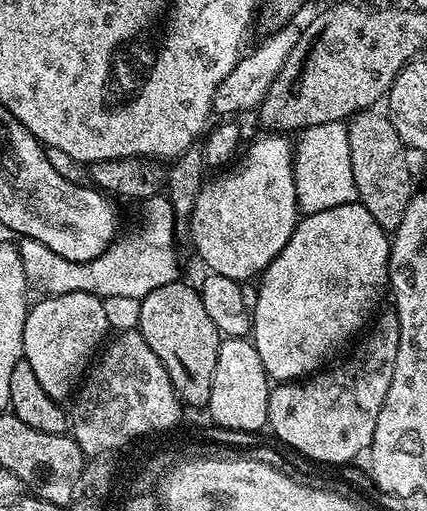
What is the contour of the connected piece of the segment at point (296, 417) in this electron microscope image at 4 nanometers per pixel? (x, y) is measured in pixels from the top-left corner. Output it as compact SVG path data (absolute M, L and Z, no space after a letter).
M395 310L383 311L375 316L374 322L367 328L368 336L353 349L352 356L345 363L321 369L303 381L276 383L269 390L268 427L298 454L317 459L320 463L348 465L356 461L363 451L365 454L371 448L374 425L378 425L378 413L382 413L382 401L386 401L386 392L390 390L390 381L394 377L394 361L398 357L400 340L400 318L396 316Z

